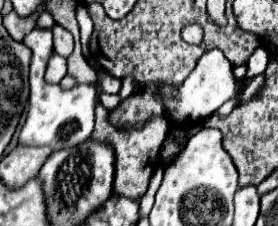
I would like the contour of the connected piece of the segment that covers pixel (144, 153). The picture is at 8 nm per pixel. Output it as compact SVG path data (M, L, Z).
M104 95L104 105L100 101L96 103L96 129L92 131L90 139L98 141L98 143L108 143L114 149L114 157L116 157L114 169L116 169L116 173L114 173L114 191L112 193L134 199L134 201L140 201L146 195L148 185L150 185L150 177L152 177L152 173L154 173L154 169L160 161L160 149L162 149L164 137L168 133L168 123L164 121L164 117L156 117L142 129L120 131L120 129L116 129L108 123L108 111L106 111L106 109L116 107L118 103L120 103L118 95Z

